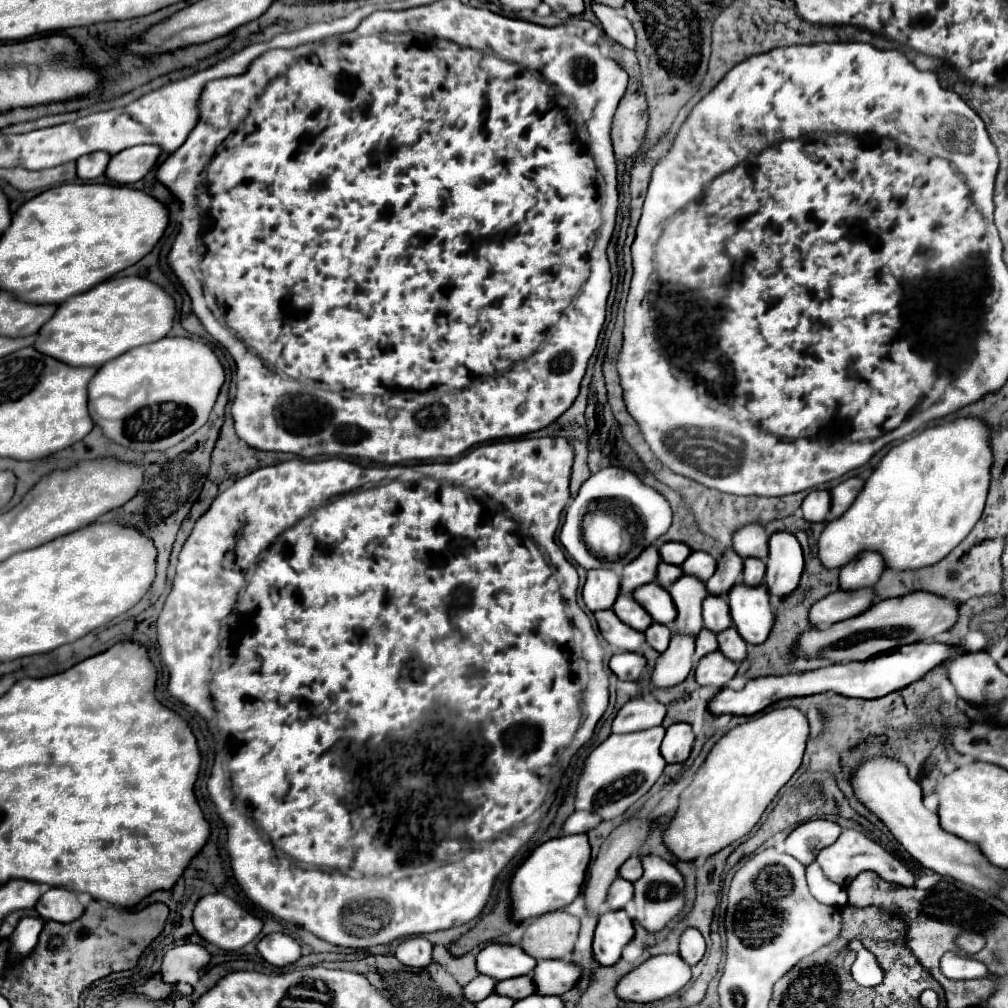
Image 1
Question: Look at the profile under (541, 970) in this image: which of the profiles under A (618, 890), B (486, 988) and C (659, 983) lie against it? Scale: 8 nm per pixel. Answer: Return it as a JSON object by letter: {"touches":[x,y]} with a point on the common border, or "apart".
{"A":"apart","B":"apart","C":"apart"}

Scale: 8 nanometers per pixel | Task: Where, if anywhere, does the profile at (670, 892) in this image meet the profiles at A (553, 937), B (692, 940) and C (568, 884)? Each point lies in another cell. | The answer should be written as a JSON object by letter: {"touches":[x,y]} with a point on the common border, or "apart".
{"A":"apart","B":"apart","C":"apart"}

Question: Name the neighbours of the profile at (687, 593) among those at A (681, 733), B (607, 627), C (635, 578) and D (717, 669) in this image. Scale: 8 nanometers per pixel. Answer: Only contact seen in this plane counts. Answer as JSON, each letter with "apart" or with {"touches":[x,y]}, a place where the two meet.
{"A":"apart","B":"apart","C":"apart","D":"apart"}

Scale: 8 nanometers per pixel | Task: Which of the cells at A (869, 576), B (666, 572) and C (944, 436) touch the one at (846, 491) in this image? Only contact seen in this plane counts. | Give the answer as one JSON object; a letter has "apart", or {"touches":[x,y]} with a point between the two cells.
{"A":"apart","B":"apart","C":{"touches":[850,504]}}

